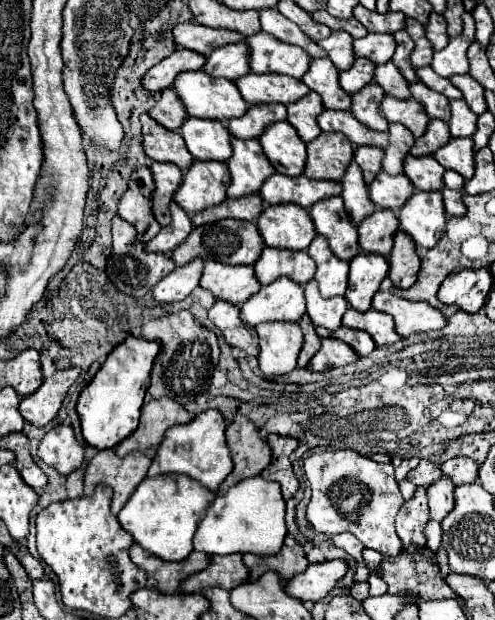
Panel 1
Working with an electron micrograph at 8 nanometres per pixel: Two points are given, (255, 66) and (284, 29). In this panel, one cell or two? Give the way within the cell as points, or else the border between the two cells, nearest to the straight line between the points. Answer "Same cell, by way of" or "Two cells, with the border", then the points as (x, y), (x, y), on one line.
Two cells, with the border (261, 31), (271, 34), (275, 39), (281, 40), (286, 44), (299, 46), (313, 59)

